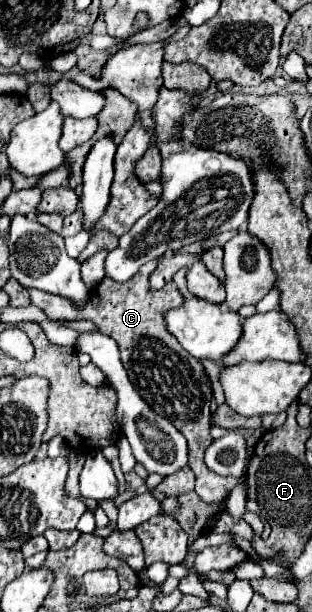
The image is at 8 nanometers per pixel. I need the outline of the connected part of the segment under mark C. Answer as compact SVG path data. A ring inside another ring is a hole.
M156 260L142 266L128 282L118 284L110 278L104 278L96 290L90 296L90 306L84 306L82 310L74 310L66 298L40 292L30 288L30 302L38 306L50 320L88 320L94 322L98 332L114 338L118 342L124 370L128 372L130 382L134 384L136 392L144 398L144 402L160 416L168 418L178 432L188 440L188 466L196 474L196 494L204 502L212 502L218 506L224 506L226 496L236 486L234 478L218 476L212 470L206 468L202 462L202 454L206 452L206 446L210 446L210 400L212 390L202 380L202 364L190 356L176 338L166 330L164 312L180 306L184 302L182 294L178 292L176 284L170 282L160 290L150 290L148 276L156 268Z

